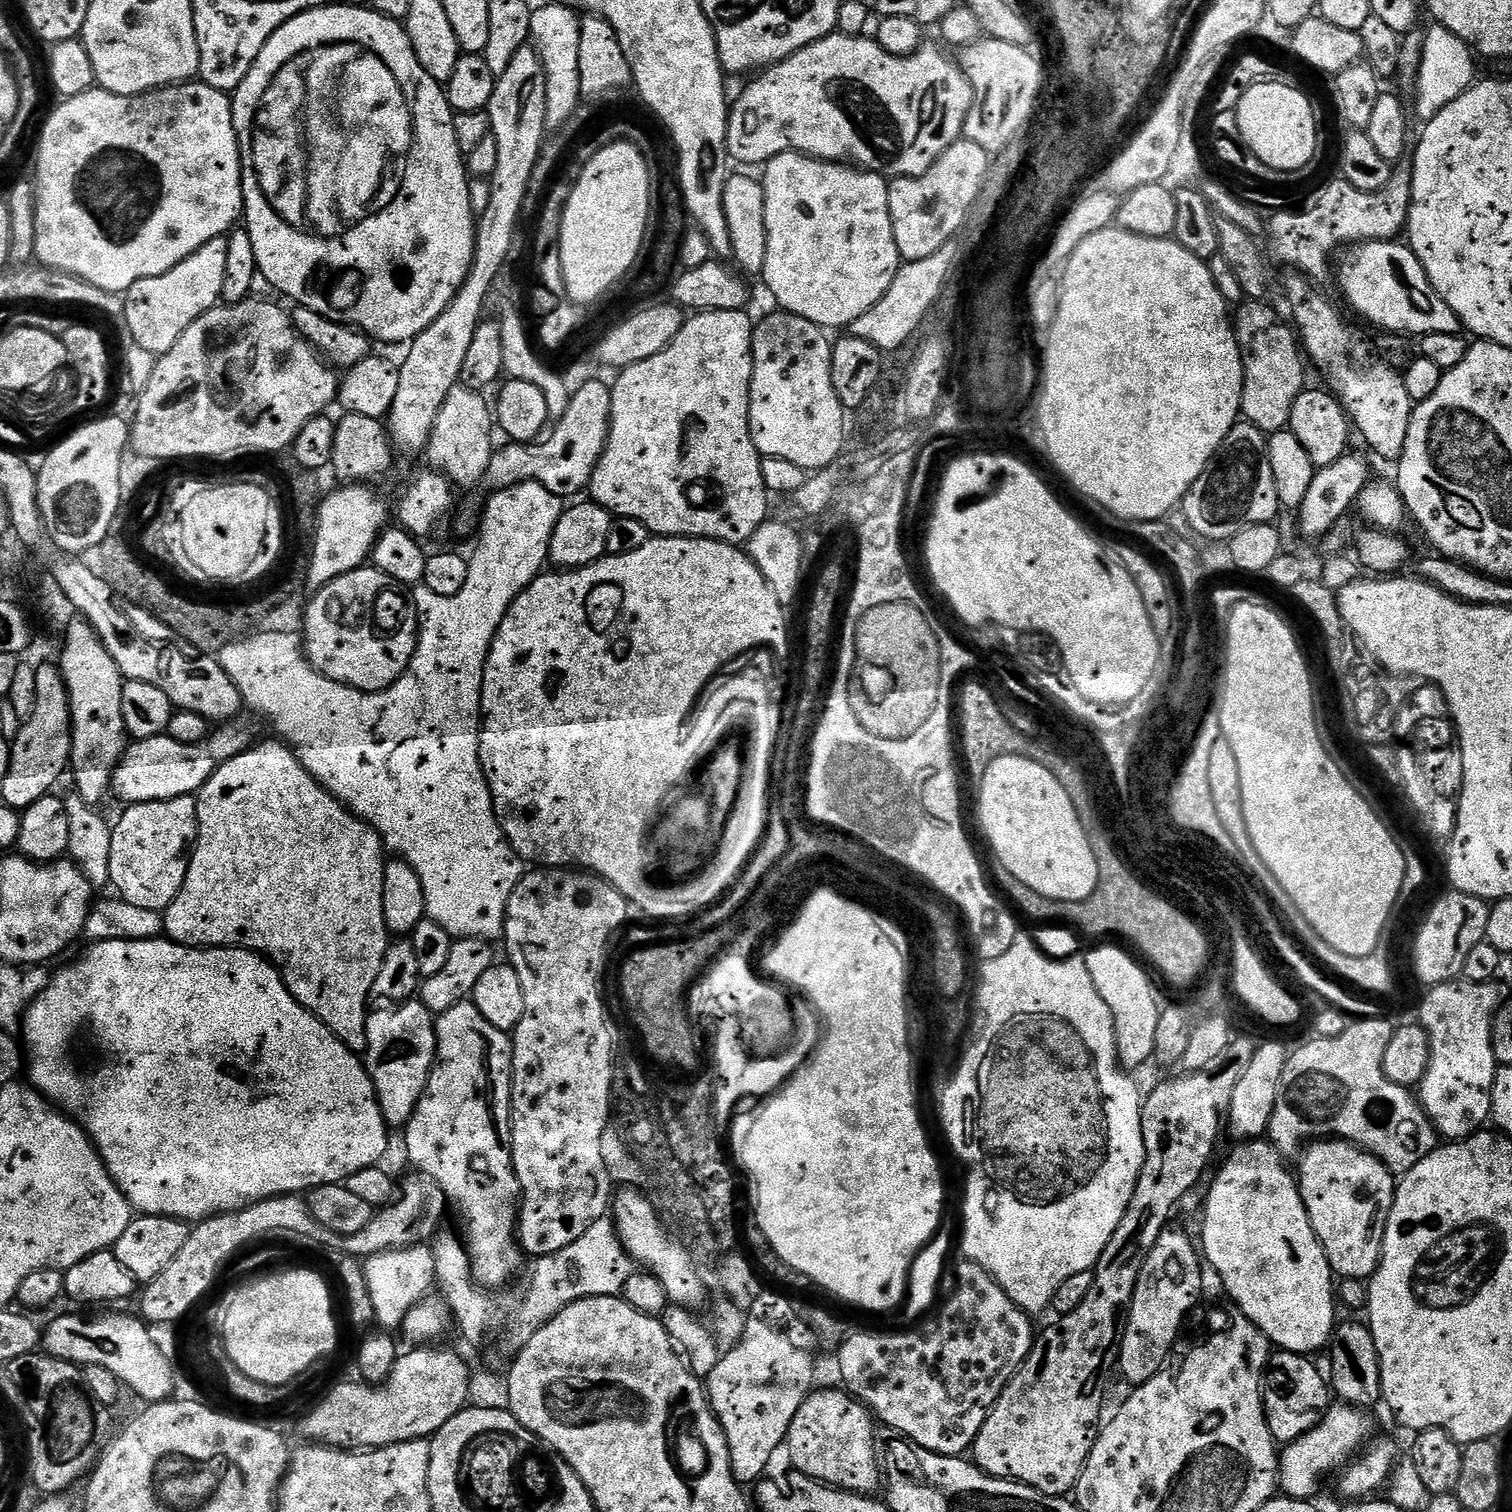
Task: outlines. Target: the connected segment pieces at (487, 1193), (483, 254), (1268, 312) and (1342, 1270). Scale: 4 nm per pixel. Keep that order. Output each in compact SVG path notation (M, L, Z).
M471 1048L466 1054L464 1062L460 1062L462 1058L455 1056L452 1059L452 1068L446 1068L446 1076L435 1076L434 1073L430 1073L428 1076L428 1084L424 1087L424 1093L421 1094L419 1102L416 1104L414 1114L408 1119L406 1125L406 1131L408 1133L404 1136L404 1144L408 1147L408 1160L413 1164L417 1173L423 1174L427 1179L431 1180L432 1183L436 1184L440 1189L443 1190L445 1197L449 1201L452 1200L456 1203L456 1212L460 1215L460 1220L464 1223L464 1232L462 1231L462 1243L468 1250L468 1257L472 1263L472 1277L476 1279L477 1284L485 1290L499 1290L505 1286L511 1285L514 1278L521 1275L522 1269L526 1264L526 1256L522 1251L520 1242L518 1239L518 1201L520 1198L520 1183L516 1181L516 1172L512 1169L512 1149L510 1146L498 1146L496 1142L496 1136L494 1136L494 1130L490 1128L490 1122L488 1122L488 1112L486 1112L486 1106L480 1101L479 1098L473 1098L473 1090L479 1089L481 1078L474 1078L474 1068L468 1068L474 1066L470 1062L469 1052L474 1052L476 1048Z
M544 67L516 72L522 72L520 84L506 84L506 74L497 76L494 94L486 109L492 123L491 135L498 142L498 164L494 174L488 178L489 203L485 212L477 217L476 253L472 256L472 268L450 306L446 306L435 322L407 345L404 364L402 360L399 365L398 394L386 417L388 434L397 453L423 453L427 449L442 402L448 397L448 392L460 384L462 358L466 358L466 353L470 351L474 330L482 323L486 312L484 299L493 288L494 276L505 261L513 235L518 231L522 199L530 185L531 172L538 162L540 147L544 144L548 119Z
M1251 298L1245 299L1234 312L1236 341L1244 367L1240 415L1247 423L1258 426L1258 430L1265 434L1283 432L1289 427L1294 402L1306 388L1306 360L1302 355L1301 341L1293 325L1285 320L1270 305Z
M1321 1138L1309 1143L1299 1153L1299 1156L1300 1197L1306 1206L1310 1226L1314 1230L1318 1242L1324 1248L1324 1253L1330 1262L1333 1273L1340 1278L1367 1281L1380 1265L1386 1222L1396 1197L1397 1177L1377 1156L1371 1156L1357 1144L1350 1144L1346 1140Z

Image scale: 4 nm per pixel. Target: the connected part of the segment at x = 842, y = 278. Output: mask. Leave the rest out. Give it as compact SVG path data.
M803 152L778 154L773 160L769 160L767 164L763 165L762 172L764 172L762 183L764 186L764 201L766 202L766 238L768 239L762 281L764 280L765 286L772 291L773 298L780 303L777 305L783 311L792 312L795 316L806 318L825 330L831 330L831 328L847 329L858 318L862 318L862 314L866 314L866 310L870 310L870 306L877 304L882 298L882 294L886 294L886 290L890 290L890 282L894 282L896 271L900 269L902 263L900 251L894 242L894 230L890 222L889 181L878 175L877 172L861 170L859 167L849 166L844 162L822 160L815 155Z

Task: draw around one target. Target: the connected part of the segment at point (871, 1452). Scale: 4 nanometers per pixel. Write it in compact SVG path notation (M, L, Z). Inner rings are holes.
M837 1388L809 1392L798 1414L794 1414L786 1437L786 1452L788 1448L791 1467L833 1488L843 1488L846 1492L875 1493L875 1488L882 1484L878 1440L876 1444L877 1425L872 1413L855 1396Z

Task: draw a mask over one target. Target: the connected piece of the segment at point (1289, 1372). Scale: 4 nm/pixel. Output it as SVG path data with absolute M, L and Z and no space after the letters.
M1283 1350L1273 1351L1268 1357L1262 1377L1264 1417L1277 1445L1290 1445L1298 1438L1302 1438L1302 1434L1317 1428L1320 1419L1330 1407L1329 1381L1325 1373L1323 1376L1308 1360L1311 1359L1307 1355Z

